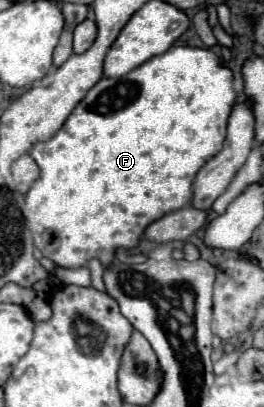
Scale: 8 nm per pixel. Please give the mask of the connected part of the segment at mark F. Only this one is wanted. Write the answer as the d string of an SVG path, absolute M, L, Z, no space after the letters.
M173 45L163 55L151 57L149 61L145 61L143 65L139 65L137 69L133 69L131 73L127 73L123 77L117 77L117 79L103 77L103 79L99 79L89 89L85 99L67 117L63 127L49 141L35 143L31 147L31 151L29 151L31 157L37 161L37 165L41 169L41 175L27 189L23 189L19 185L17 187L19 193L23 195L23 205L19 205L21 213L26 209L26 203L27 209L29 209L29 225L25 223L25 227L31 231L31 239L35 241L35 247L45 257L49 257L51 261L55 261L59 267L65 267L65 269L83 267L83 265L87 265L89 259L95 259L95 257L105 267L109 267L113 263L113 259L115 259L113 251L117 247L123 247L123 249L135 247L139 243L139 239L143 237L145 227L151 221L157 221L159 217L163 217L163 215L167 215L167 213L171 213L175 209L181 209L191 201L191 185L193 185L193 179L195 179L197 171L205 165L205 161L215 157L215 153L219 153L219 149L223 147L225 133L227 133L227 119L231 115L231 109L233 109L235 101L237 101L237 93L233 89L233 71L229 67L225 67L221 63L221 59L211 49L205 49L205 47L187 47L187 45L177 45L175 47Z

